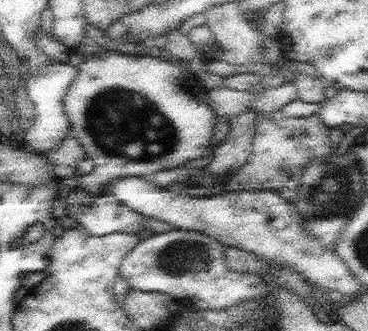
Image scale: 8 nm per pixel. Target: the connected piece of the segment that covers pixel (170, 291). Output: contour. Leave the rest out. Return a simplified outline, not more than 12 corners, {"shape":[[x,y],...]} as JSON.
{"shape":[[171,228],[141,240],[120,275],[201,311],[268,296],[226,246]]}

